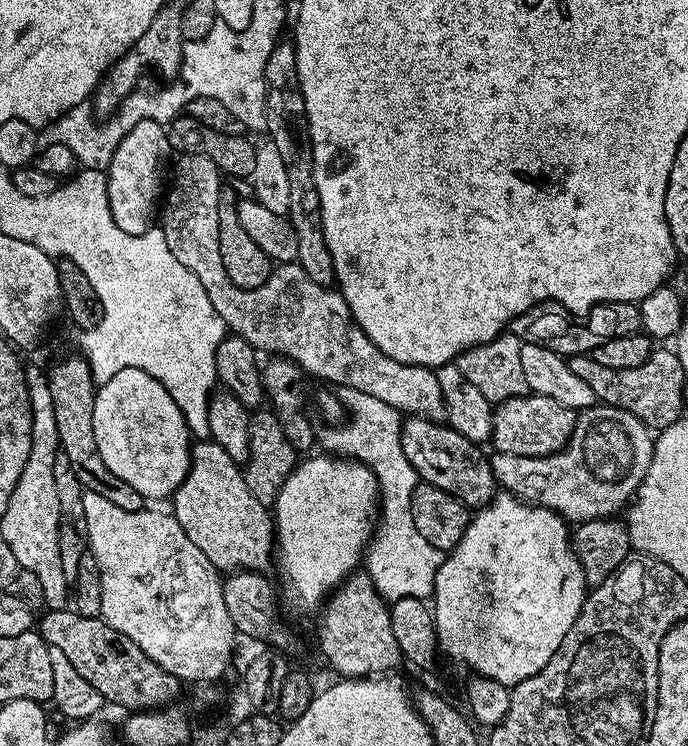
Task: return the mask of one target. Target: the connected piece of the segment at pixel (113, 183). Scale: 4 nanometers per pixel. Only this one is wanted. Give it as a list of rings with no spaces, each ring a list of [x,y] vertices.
[[[156,120],[138,122],[138,126],[129,130],[126,138],[122,138],[122,142],[114,150],[114,158],[106,169],[108,205],[114,222],[126,234],[143,236],[144,233],[153,231],[152,219],[155,216],[157,219],[158,205],[166,188],[164,163],[168,160],[168,152],[170,153],[168,128]]]

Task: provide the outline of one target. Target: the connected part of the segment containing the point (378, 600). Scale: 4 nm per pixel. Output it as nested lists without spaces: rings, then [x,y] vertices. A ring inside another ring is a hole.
[[[360,570],[348,577],[335,592],[329,595],[323,605],[320,616],[320,652],[328,659],[334,671],[340,672],[344,678],[372,678],[377,674],[388,674],[399,664],[402,657],[398,650],[398,642],[394,642],[394,630],[390,630],[389,605],[383,596],[376,592],[367,571]]]

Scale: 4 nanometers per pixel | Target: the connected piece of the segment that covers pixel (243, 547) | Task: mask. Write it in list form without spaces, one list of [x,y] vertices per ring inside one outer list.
[[[211,442],[192,444],[192,465],[170,503],[176,521],[186,530],[186,538],[190,538],[221,573],[267,569],[272,560],[273,513],[250,494],[241,465],[236,464],[222,446]]]

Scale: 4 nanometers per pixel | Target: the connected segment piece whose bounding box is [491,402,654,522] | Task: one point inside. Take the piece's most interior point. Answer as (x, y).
(608, 455)

